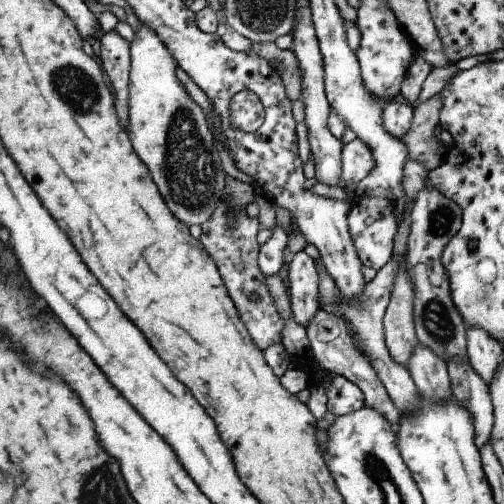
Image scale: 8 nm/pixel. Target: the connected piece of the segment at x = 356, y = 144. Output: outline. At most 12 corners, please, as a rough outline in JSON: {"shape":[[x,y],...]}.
{"shape":[[358,137],[341,148],[339,186],[356,186],[376,166]]}

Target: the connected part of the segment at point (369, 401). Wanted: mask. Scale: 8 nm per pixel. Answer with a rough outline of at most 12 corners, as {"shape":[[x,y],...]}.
{"shape":[[319,310],[305,329],[328,373],[363,392],[363,406],[391,424],[400,412],[340,317]]}

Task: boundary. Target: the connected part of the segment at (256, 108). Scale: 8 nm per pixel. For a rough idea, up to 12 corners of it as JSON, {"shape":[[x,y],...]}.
{"shape":[[242,91],[231,106],[233,125],[258,133],[266,122],[265,102]]}

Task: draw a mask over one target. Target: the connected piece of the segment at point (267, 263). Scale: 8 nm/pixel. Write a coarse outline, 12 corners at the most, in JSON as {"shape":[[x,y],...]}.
{"shape":[[277,226],[261,246],[259,263],[268,275],[282,272],[290,234]]}

